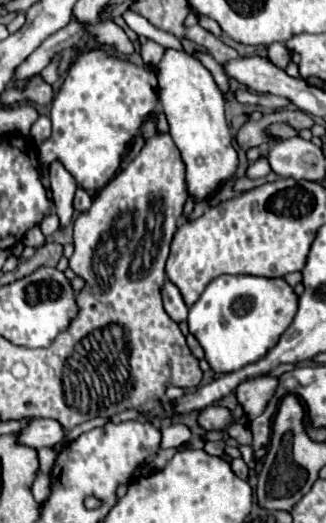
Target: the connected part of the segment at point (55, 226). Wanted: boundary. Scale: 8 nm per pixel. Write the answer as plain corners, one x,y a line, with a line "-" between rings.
50,214
46,216
40,223
40,229
46,237
52,235
54,231
57,231
60,228
60,222
56,214

